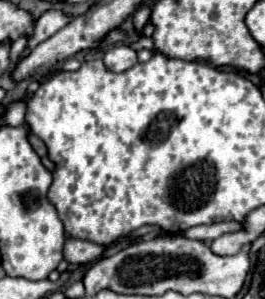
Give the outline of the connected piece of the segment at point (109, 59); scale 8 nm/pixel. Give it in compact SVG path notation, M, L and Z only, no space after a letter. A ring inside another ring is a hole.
M117 44L115 48L105 52L103 64L111 72L125 72L137 64L137 52L131 50L127 44Z

